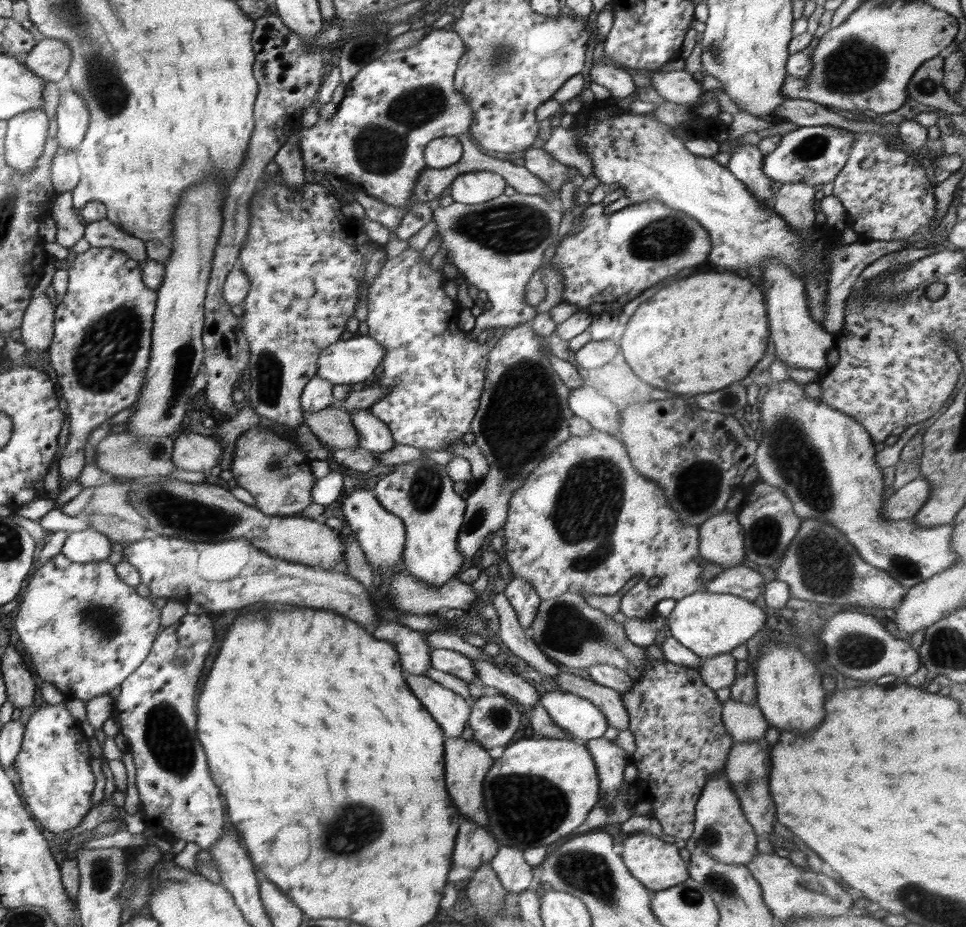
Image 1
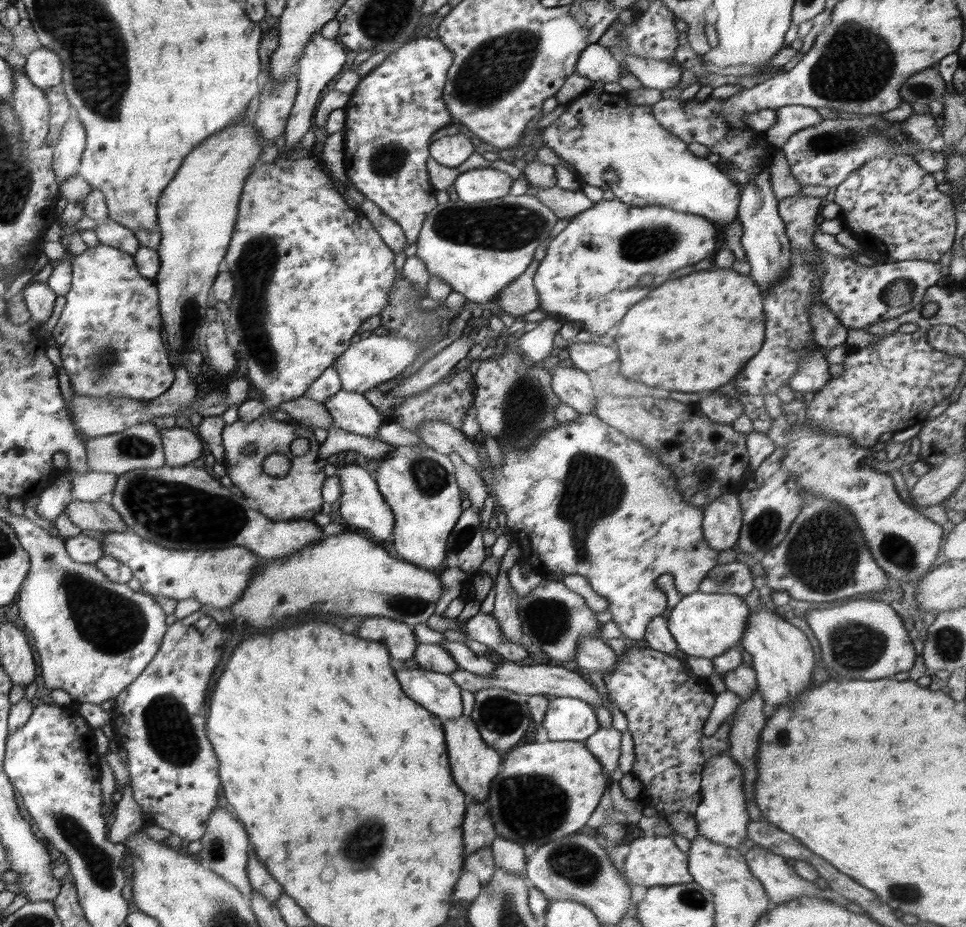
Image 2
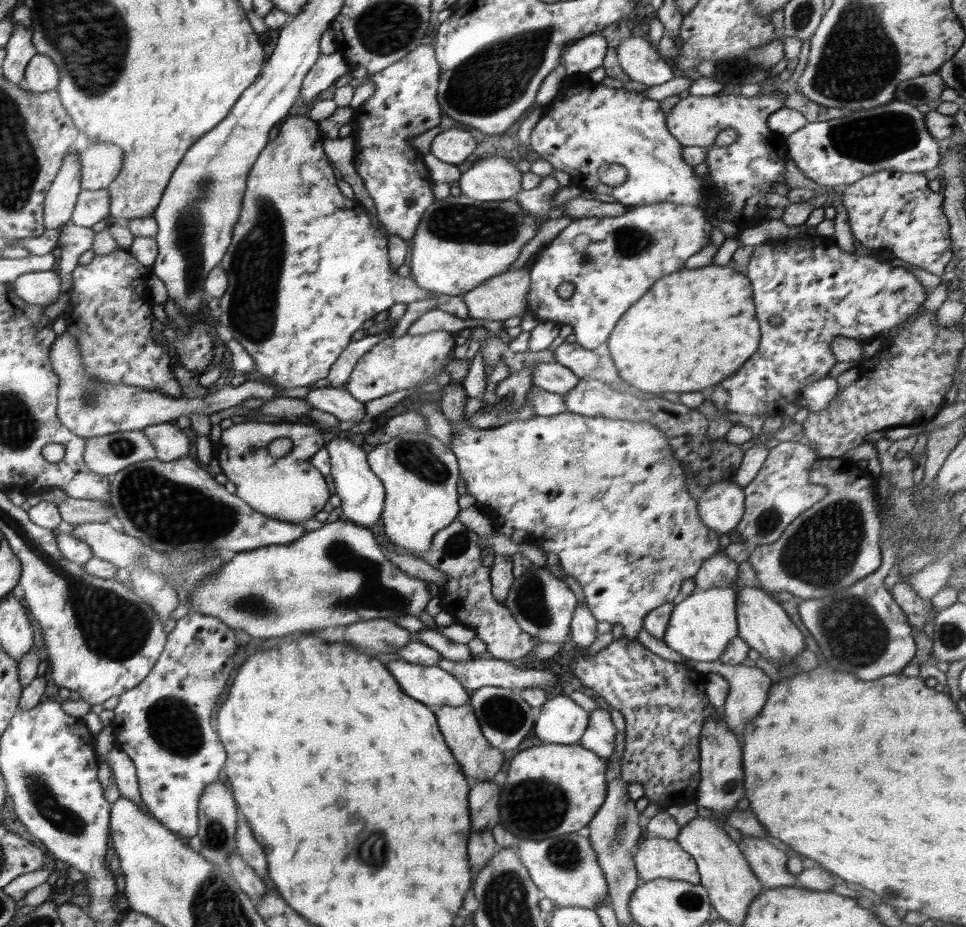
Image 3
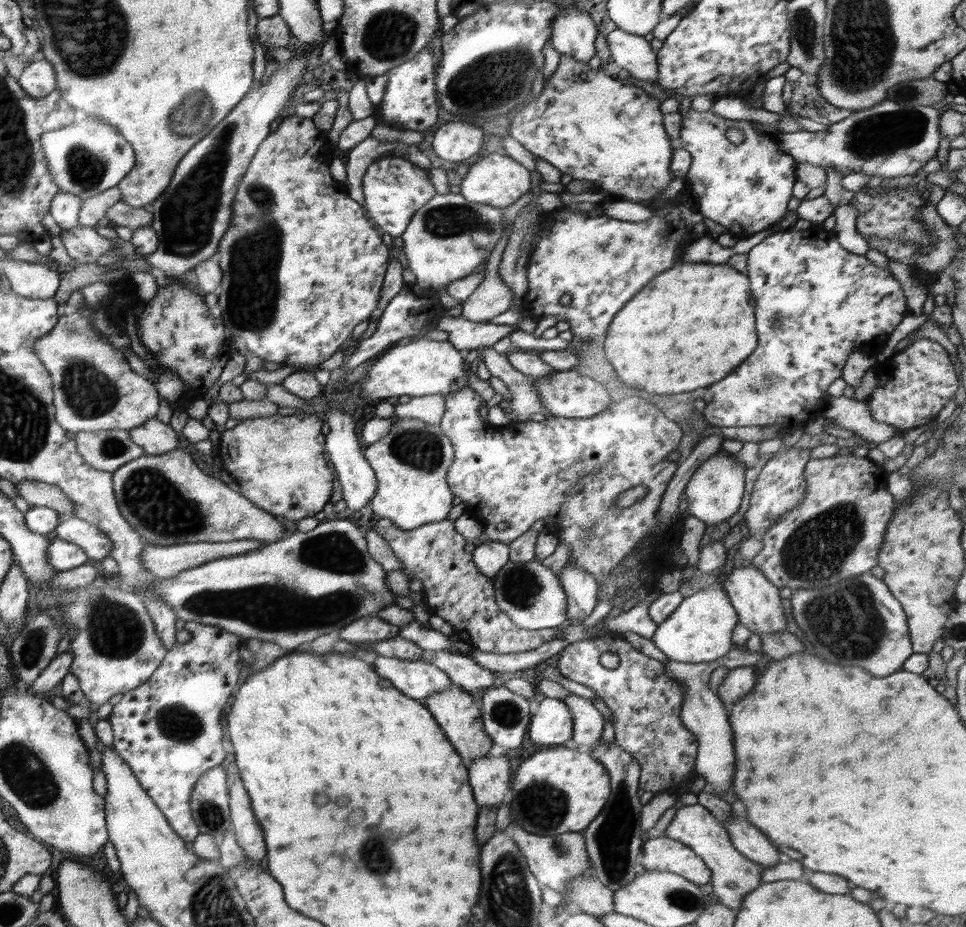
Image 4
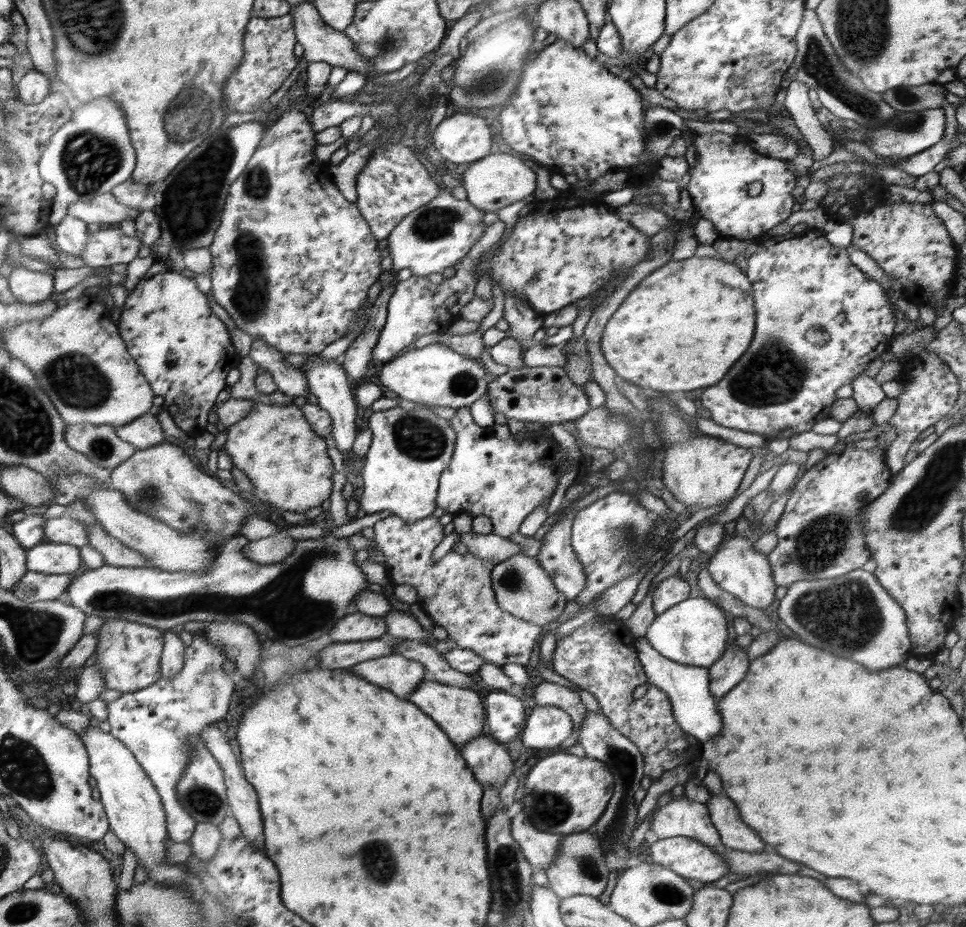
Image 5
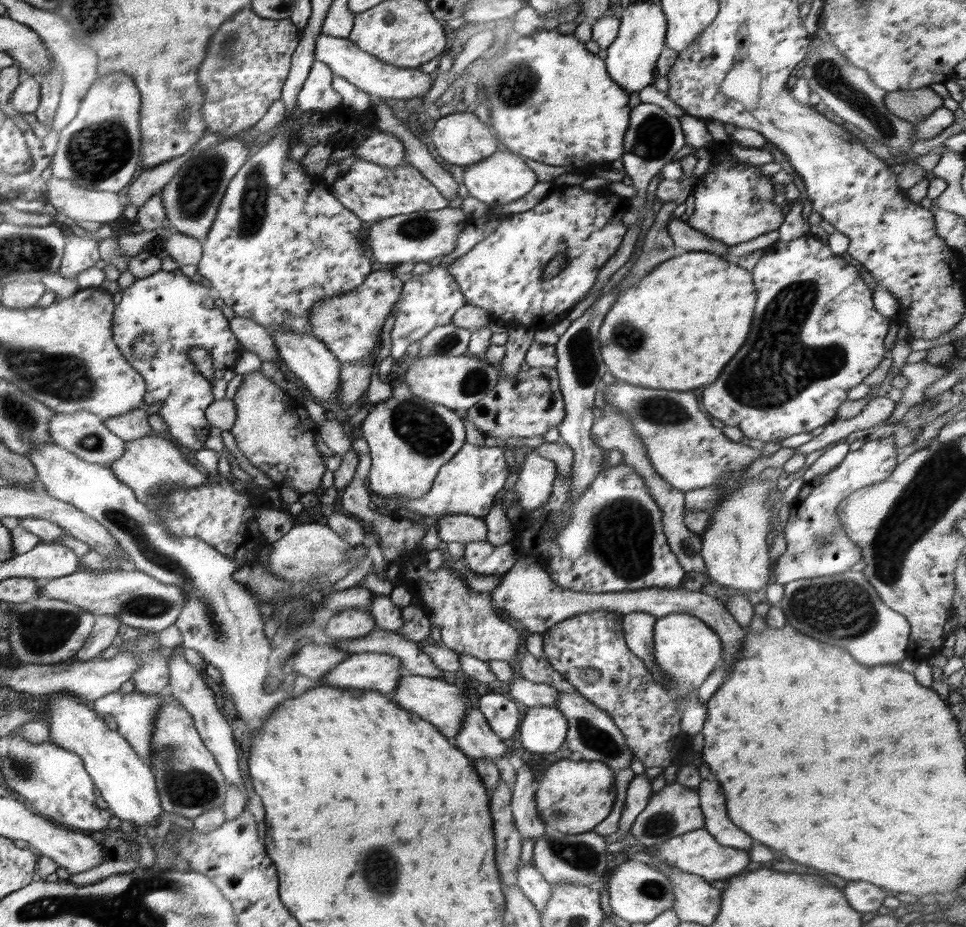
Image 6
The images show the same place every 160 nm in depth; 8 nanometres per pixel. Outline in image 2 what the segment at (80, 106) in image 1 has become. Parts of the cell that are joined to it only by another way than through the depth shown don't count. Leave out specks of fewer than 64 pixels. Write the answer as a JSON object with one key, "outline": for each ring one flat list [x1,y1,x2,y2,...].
{"outline":[[69,118,57,142,56,153,53,155,52,168,57,184,65,178,79,173,80,161,85,149,86,130,79,118]]}

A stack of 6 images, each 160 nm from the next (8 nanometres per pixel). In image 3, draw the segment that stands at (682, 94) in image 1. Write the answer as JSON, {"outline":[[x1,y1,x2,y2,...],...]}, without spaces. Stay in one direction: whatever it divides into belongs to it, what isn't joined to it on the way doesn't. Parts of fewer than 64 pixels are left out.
{"outline":[[632,35,616,49,619,65,631,80,656,86,674,78,672,67,660,57,655,45,642,36]]}

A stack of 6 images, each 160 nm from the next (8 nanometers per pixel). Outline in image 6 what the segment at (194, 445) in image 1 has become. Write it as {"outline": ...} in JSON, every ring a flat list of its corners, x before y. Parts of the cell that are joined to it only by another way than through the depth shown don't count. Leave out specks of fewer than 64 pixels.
{"outline":[[130,410,128,414,120,414,118,417,106,418,103,423,110,432,116,434,125,441,136,440,150,436,152,429,148,425,149,416,144,410]]}

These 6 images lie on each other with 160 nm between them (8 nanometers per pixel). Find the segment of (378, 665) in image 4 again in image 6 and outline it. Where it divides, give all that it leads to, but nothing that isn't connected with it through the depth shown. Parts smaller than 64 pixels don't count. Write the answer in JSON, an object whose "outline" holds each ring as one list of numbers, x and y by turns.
{"outline":[[356,653,336,663,320,680,336,688,370,688,392,697,402,678,401,670,399,658,390,654]]}

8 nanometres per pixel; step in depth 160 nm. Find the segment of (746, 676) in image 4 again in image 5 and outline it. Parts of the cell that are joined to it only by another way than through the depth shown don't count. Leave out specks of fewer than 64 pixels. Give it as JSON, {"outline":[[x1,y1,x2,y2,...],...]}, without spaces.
{"outline":[[735,640,727,642,722,656,709,666,709,691,719,703,745,676,750,660,746,649,738,649]]}

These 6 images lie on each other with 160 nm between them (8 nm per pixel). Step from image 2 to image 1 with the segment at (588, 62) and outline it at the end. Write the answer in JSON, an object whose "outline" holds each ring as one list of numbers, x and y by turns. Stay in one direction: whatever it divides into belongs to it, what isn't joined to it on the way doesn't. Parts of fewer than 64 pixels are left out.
{"outline":[[603,61,593,65,589,75,593,82,608,88,612,98,626,98,637,88,627,71,615,67,614,64,606,65]]}

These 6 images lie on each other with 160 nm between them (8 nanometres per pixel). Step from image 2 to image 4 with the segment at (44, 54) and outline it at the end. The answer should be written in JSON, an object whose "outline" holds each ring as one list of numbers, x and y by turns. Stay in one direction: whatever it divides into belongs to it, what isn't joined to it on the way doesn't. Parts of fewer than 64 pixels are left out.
{"outline":[[46,59,27,63,18,82,32,98,46,96,56,88,54,67]]}

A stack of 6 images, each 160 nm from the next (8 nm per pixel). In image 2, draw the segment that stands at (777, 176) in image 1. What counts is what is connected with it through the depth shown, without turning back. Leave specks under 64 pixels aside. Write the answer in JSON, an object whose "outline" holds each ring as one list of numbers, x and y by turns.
{"outline":[[879,114,852,116,850,119,824,119,820,124,815,125,792,134,778,149,785,156,787,163,790,163,794,178,802,186,837,187,855,170,885,152,902,156,910,154,929,173,944,170,947,165,946,157,942,152,930,149,926,145,914,142,920,149,911,152,909,146,913,146,913,142,903,131,902,122,888,122]]}

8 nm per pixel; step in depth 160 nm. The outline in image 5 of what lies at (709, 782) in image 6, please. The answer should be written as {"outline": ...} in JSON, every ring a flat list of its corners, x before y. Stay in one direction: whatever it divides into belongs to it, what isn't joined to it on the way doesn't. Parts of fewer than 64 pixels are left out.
{"outline":[[711,793,705,805,710,812,712,825,718,830,720,840,726,847,750,853,764,850,764,842,760,840,760,836,742,822,734,801,724,793]]}

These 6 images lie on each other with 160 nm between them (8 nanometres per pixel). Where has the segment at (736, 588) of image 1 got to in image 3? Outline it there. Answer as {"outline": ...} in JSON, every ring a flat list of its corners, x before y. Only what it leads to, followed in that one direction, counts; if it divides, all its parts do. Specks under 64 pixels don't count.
{"outline":[[720,551,711,554,694,575,696,590,708,590,714,587,732,587,738,579,738,565,726,553]]}

